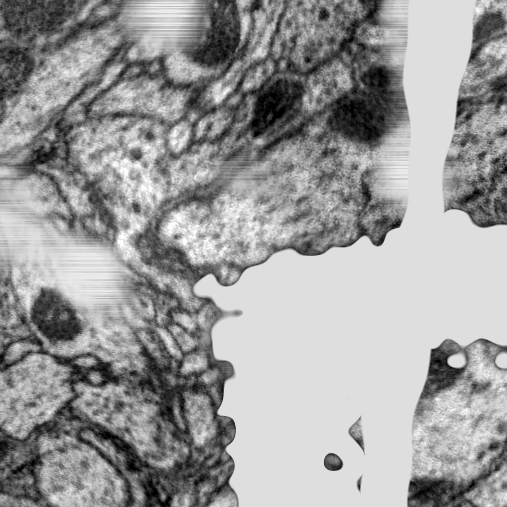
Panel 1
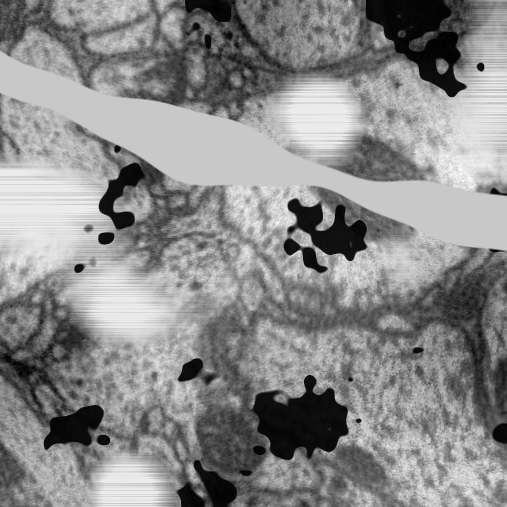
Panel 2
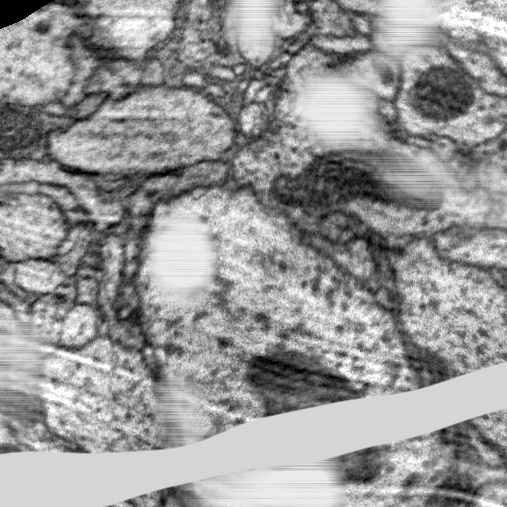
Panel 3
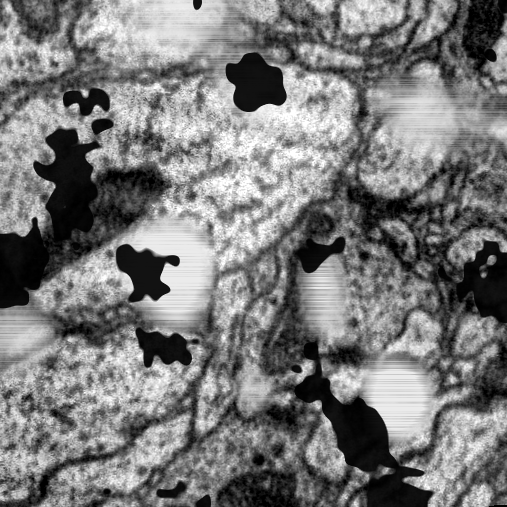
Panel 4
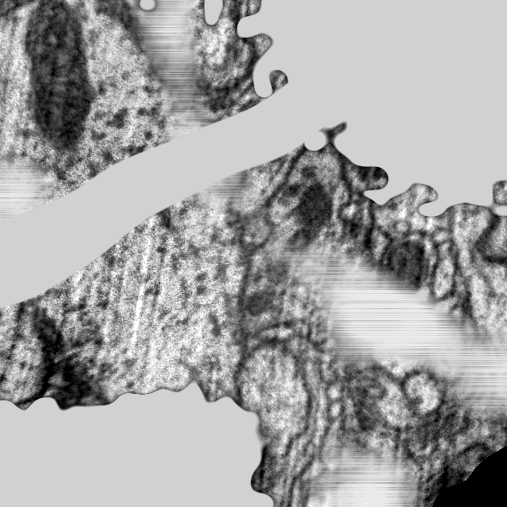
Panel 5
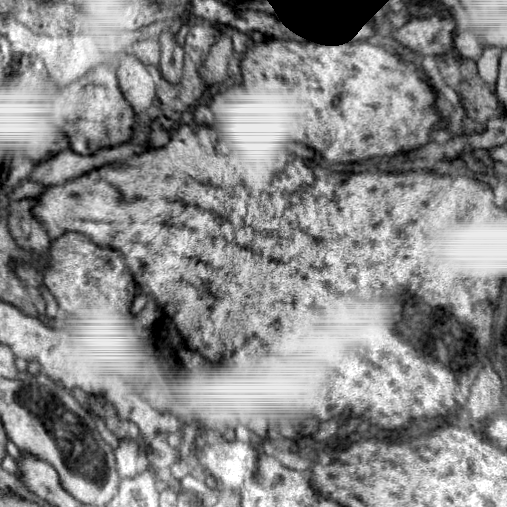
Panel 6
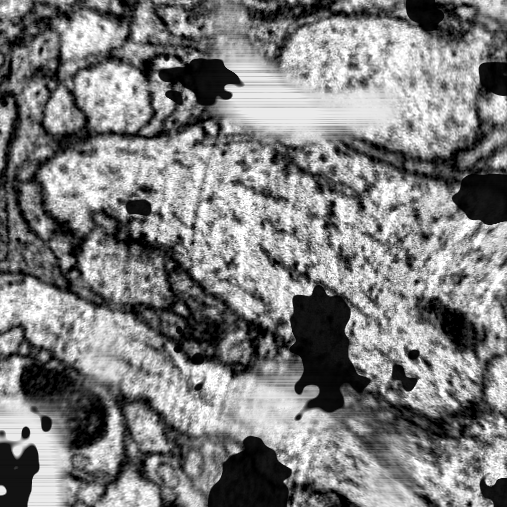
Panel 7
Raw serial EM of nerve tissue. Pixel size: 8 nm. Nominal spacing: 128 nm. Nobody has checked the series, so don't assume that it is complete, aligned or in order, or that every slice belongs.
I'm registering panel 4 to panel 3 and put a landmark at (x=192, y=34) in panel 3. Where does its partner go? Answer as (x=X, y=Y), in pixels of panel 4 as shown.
(x=505, y=178)

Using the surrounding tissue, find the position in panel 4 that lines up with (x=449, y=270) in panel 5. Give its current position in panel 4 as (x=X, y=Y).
(x=441, y=385)

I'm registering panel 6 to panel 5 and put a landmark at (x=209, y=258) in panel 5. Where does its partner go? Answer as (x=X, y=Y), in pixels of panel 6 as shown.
(x=230, y=318)

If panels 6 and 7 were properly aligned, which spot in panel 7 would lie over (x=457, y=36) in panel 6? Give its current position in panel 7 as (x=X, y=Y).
(x=466, y=16)

